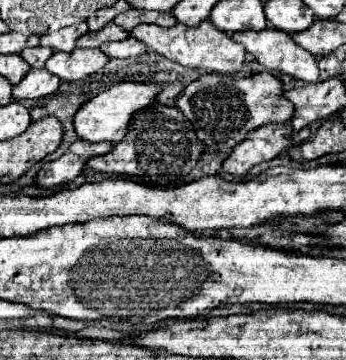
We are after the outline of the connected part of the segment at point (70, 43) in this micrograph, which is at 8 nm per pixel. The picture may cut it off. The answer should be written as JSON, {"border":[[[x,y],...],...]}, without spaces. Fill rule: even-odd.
{"border":[[[77,23],[73,27],[65,27],[59,29],[55,33],[43,35],[41,37],[41,45],[51,47],[55,51],[73,51],[75,49],[75,41],[87,33],[87,23]]]}

